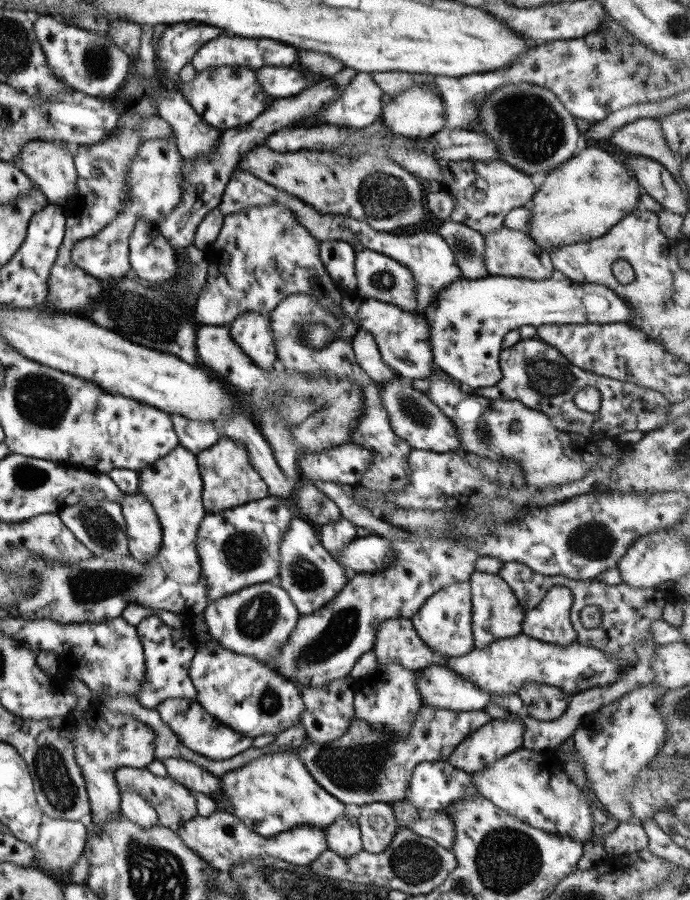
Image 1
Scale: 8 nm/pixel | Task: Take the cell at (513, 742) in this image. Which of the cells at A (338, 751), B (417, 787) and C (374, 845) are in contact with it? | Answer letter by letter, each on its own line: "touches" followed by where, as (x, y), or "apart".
A: touches (466, 736)
B: touches (458, 768)
C: apart

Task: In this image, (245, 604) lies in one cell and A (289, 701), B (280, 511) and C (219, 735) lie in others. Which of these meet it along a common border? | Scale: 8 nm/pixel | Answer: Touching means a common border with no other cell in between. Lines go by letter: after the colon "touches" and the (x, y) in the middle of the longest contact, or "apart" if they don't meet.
A: touches (243, 654)
B: touches (240, 588)
C: apart

